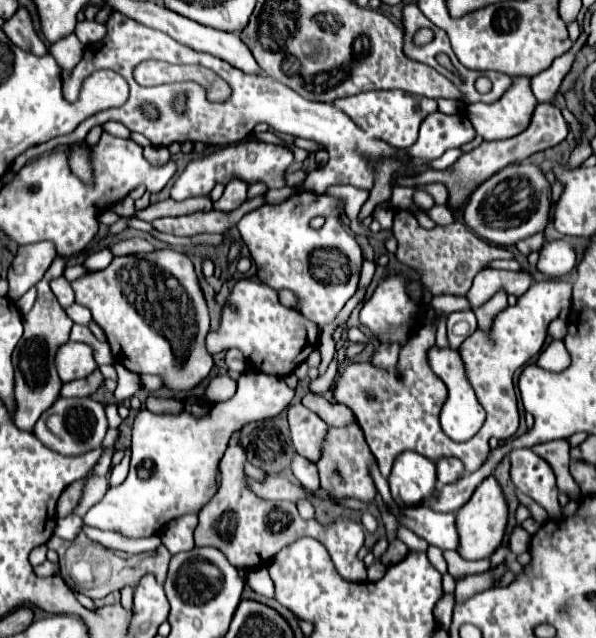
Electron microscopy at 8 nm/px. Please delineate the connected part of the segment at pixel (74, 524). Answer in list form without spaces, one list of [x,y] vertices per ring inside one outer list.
[[[63,517],[63,519],[57,521],[55,535],[61,537],[61,539],[69,539],[69,541],[73,541],[73,539],[79,535],[81,527],[83,527],[81,517]]]

